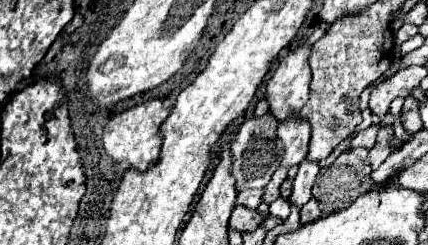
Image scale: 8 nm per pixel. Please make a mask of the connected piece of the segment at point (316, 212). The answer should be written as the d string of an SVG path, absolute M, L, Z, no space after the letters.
M312 198L308 204L304 204L302 206L302 210L300 210L300 216L302 216L302 224L308 224L308 222L312 222L312 220L316 220L316 218L320 218L320 208L318 208L318 204L316 204L316 200Z

